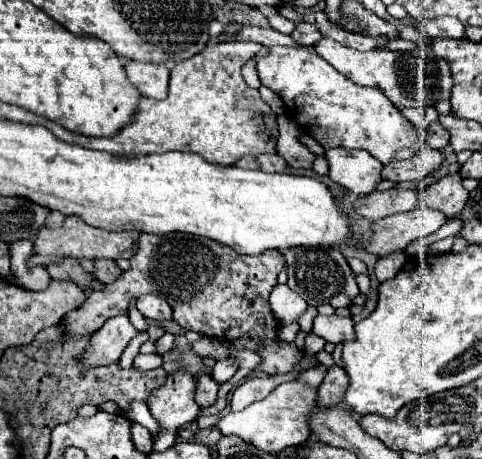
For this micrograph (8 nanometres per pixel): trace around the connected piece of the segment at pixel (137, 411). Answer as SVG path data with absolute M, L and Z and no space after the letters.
M133 402L131 406L129 406L129 410L127 412L123 412L131 422L139 422L139 424L143 424L145 428L149 428L149 432L155 436L157 432L159 432L159 428L161 428L161 424L151 416L151 412L149 412L149 408L147 408L147 404L143 404L143 402Z

